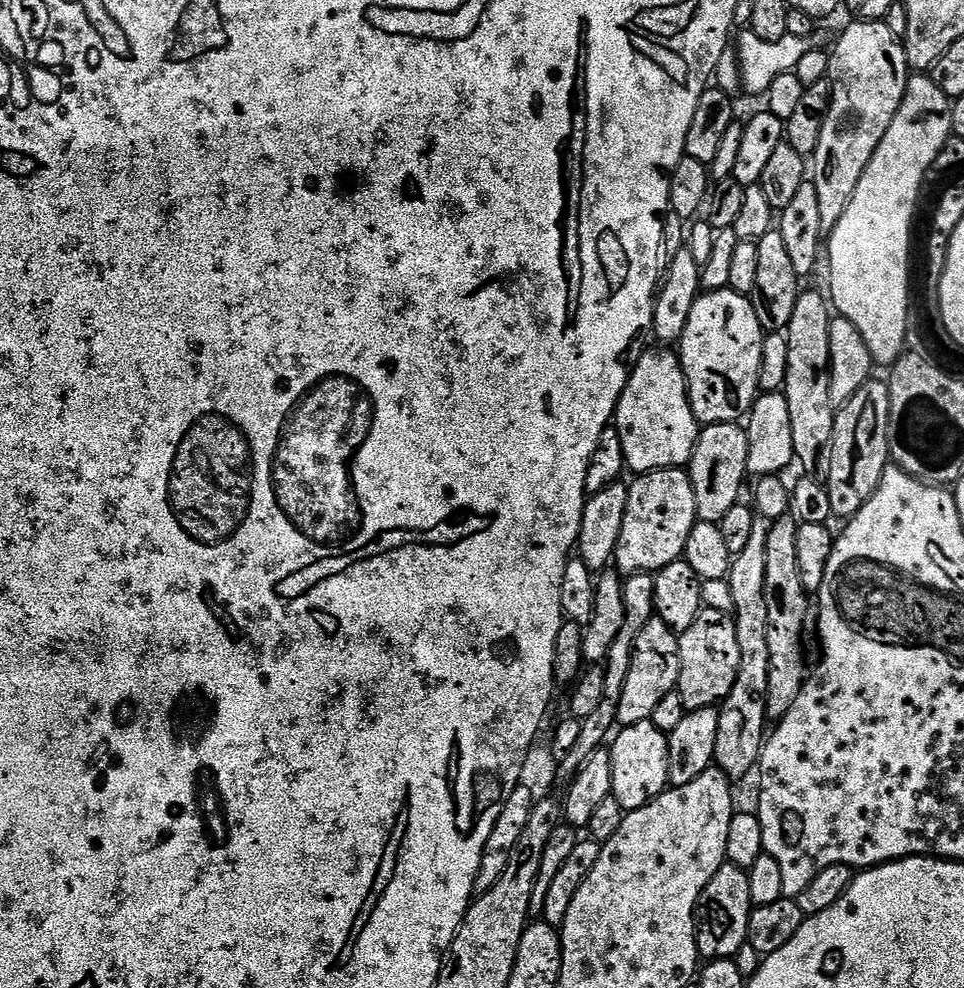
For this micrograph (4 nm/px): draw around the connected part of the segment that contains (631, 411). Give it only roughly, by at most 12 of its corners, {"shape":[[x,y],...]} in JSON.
{"shape":[[675,351],[631,365],[614,427],[633,473],[684,468],[701,423]]}

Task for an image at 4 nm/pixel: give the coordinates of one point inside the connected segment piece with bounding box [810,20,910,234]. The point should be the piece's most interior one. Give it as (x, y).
(868, 72)

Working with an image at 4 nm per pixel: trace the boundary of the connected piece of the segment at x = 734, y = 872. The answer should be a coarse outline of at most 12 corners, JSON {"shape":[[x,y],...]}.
{"shape":[[725,862],[696,903],[696,949],[727,960],[747,941],[747,871]]}

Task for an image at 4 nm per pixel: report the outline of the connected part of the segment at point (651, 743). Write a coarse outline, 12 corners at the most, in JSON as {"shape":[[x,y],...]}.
{"shape":[[651,720],[610,744],[625,813],[669,787],[668,738]]}

